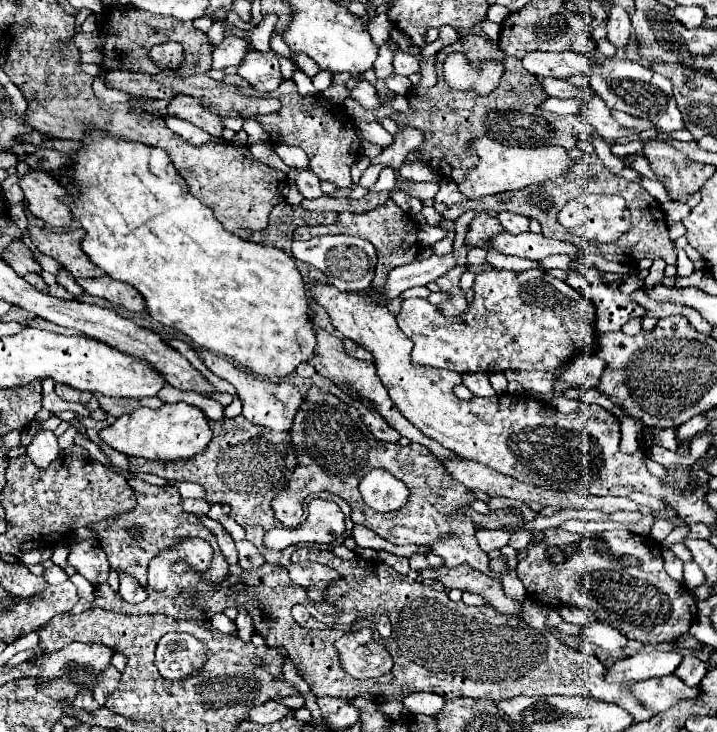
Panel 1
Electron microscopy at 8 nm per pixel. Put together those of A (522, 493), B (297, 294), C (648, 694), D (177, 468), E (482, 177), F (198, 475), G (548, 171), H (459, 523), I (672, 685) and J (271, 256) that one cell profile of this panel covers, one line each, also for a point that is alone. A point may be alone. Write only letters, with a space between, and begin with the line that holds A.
A
B J
C I
D F
E G
H

